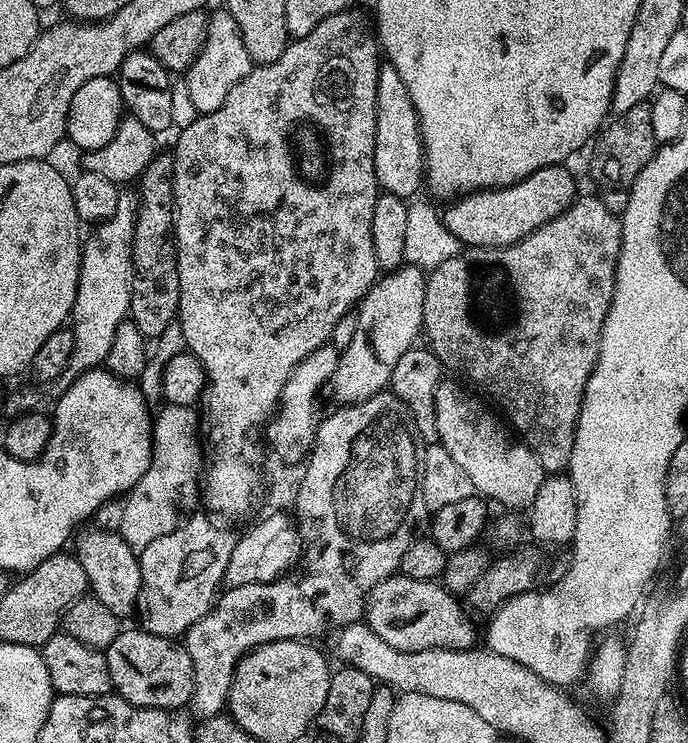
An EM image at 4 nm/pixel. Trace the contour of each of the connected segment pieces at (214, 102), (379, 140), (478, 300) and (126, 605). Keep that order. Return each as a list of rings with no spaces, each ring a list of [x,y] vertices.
[[[226,10],[212,12],[208,18],[206,30],[206,42],[194,58],[194,62],[188,67],[186,79],[188,79],[188,100],[197,109],[197,113],[203,114],[218,110],[222,102],[226,102],[226,94],[246,78],[254,67],[250,54],[246,54],[246,42],[242,42],[242,30],[238,30],[238,22]]]
[[[381,63],[378,74],[378,102],[376,103],[376,129],[374,130],[374,174],[376,183],[385,193],[412,198],[426,184],[424,170],[424,143],[420,140],[420,123],[410,102],[410,90],[390,63]]]
[[[581,195],[565,212],[558,214],[558,218],[554,218],[543,224],[538,230],[534,230],[534,234],[530,234],[510,246],[498,246],[497,248],[465,247],[454,258],[446,258],[446,262],[442,262],[442,266],[431,269],[426,276],[423,331],[426,333],[426,340],[428,336],[429,341],[427,340],[427,343],[433,354],[440,360],[445,369],[453,368],[454,371],[461,372],[461,374],[456,374],[463,377],[469,385],[477,384],[481,388],[479,391],[507,417],[510,424],[510,419],[512,419],[513,425],[511,424],[511,427],[514,429],[515,435],[528,445],[528,449],[536,455],[538,462],[542,462],[545,473],[548,474],[559,473],[561,470],[567,469],[568,466],[568,455],[571,454],[574,446],[578,414],[582,410],[586,382],[600,357],[602,326],[606,322],[606,314],[610,310],[610,302],[614,294],[616,263],[621,246],[620,216],[606,207],[599,195]]]
[[[95,526],[88,527],[85,527],[75,537],[74,555],[78,558],[82,570],[86,570],[91,595],[105,603],[106,607],[116,616],[135,617],[142,590],[142,570],[138,552],[125,542],[119,532],[108,532],[105,528]]]

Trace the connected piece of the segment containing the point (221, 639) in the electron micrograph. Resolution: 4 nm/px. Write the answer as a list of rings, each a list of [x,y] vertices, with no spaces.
[[[297,571],[274,582],[247,584],[221,591],[207,614],[184,633],[182,643],[192,659],[196,687],[190,708],[197,712],[197,717],[218,716],[225,711],[236,664],[259,644],[316,638],[312,636],[322,635],[328,628],[328,621],[335,626],[357,623],[356,610],[342,612],[312,604],[308,596],[304,596],[302,582],[304,576]]]

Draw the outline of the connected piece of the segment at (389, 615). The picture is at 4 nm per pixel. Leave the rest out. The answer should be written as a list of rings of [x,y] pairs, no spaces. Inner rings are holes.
[[[403,574],[386,578],[374,590],[366,601],[366,623],[394,650],[417,652],[431,648],[470,648],[477,643],[476,624],[471,620],[469,609],[455,595],[449,592],[443,583],[436,580],[419,580]]]

